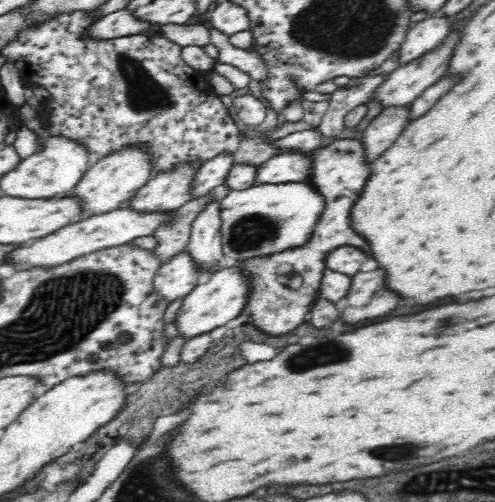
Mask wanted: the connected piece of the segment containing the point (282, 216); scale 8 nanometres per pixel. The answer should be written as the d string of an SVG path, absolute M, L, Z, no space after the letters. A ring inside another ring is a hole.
M311 180L299 182L263 182L250 187L242 187L241 190L233 189L222 198L222 239L224 253L239 261L248 261L259 257L273 257L293 249L304 248L315 236L327 210L328 201Z

